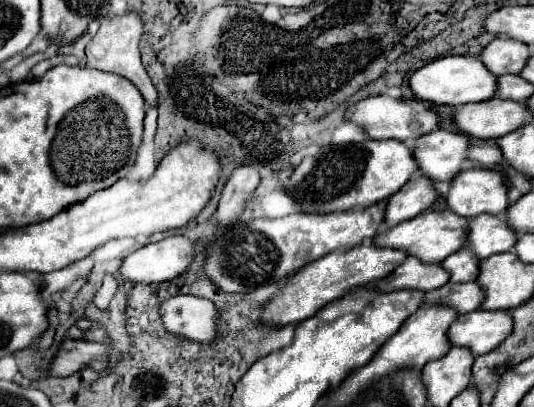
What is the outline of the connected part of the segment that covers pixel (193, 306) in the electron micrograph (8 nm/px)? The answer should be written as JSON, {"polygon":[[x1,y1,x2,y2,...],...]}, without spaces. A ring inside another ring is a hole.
{"polygon":[[176,295,162,303,162,321,166,331,196,341,212,341,216,337,218,311,212,301,194,295]]}

